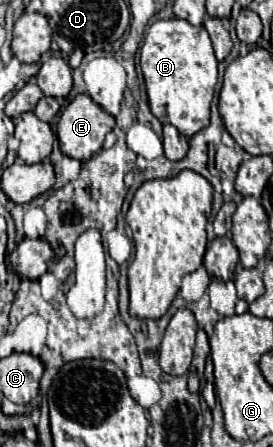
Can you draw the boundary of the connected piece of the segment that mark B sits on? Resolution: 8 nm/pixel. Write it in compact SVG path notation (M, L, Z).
M178 17L154 21L140 49L140 67L146 81L150 111L186 137L198 133L206 127L206 121L210 121L210 103L218 83L216 65L210 37L202 25L194 27Z

